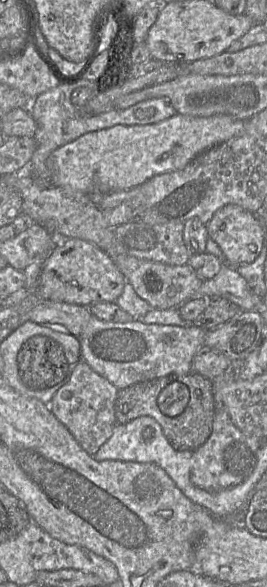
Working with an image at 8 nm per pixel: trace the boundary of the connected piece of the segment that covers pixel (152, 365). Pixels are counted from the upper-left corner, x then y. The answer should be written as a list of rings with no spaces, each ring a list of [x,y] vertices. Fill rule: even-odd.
[[[92,315],[80,335],[81,360],[106,378],[117,389],[171,374],[192,372],[192,359],[204,345],[206,330],[196,324],[185,327],[147,324],[141,319],[107,322]]]

